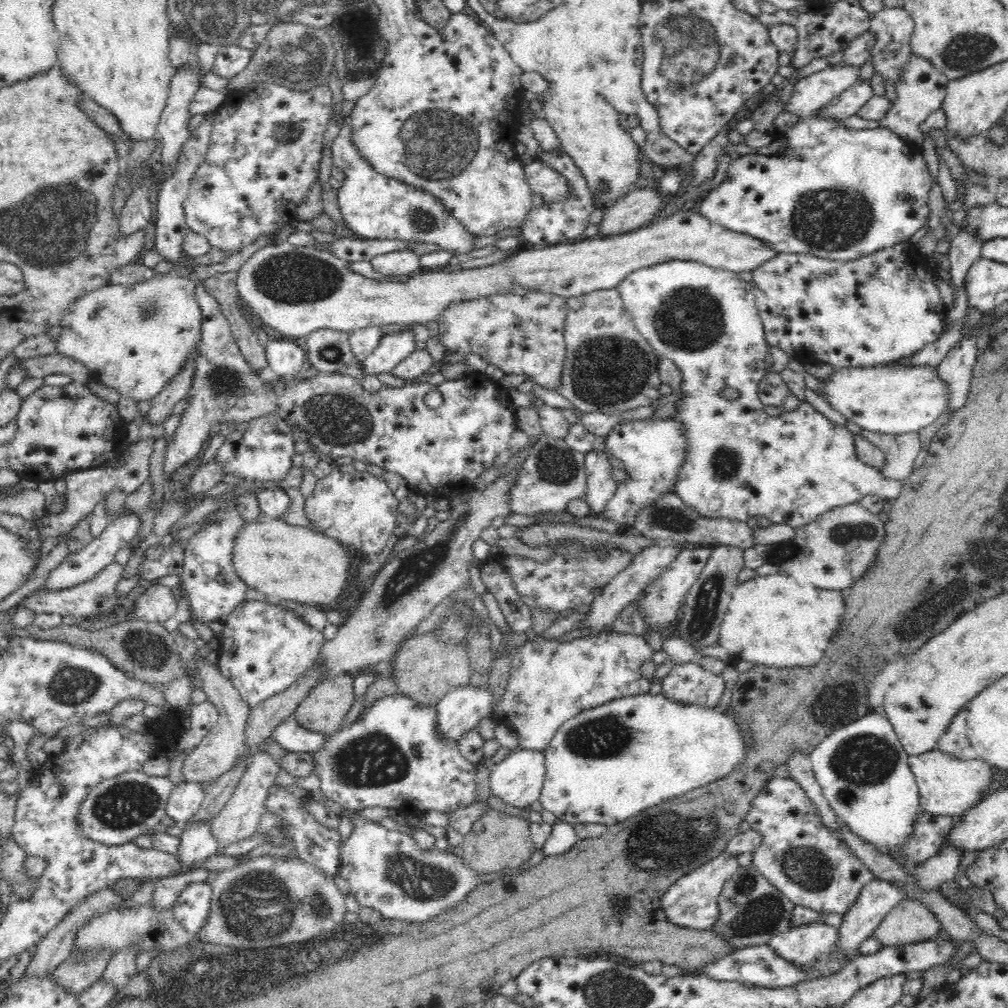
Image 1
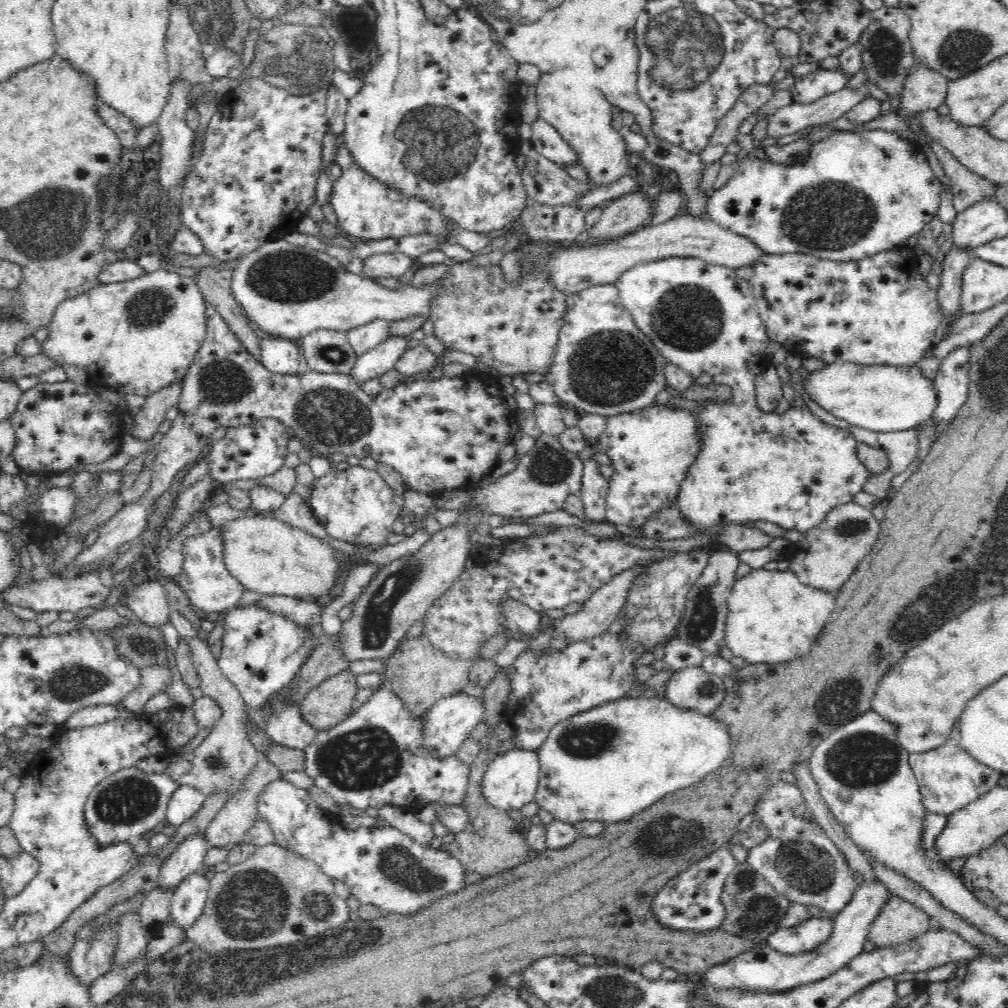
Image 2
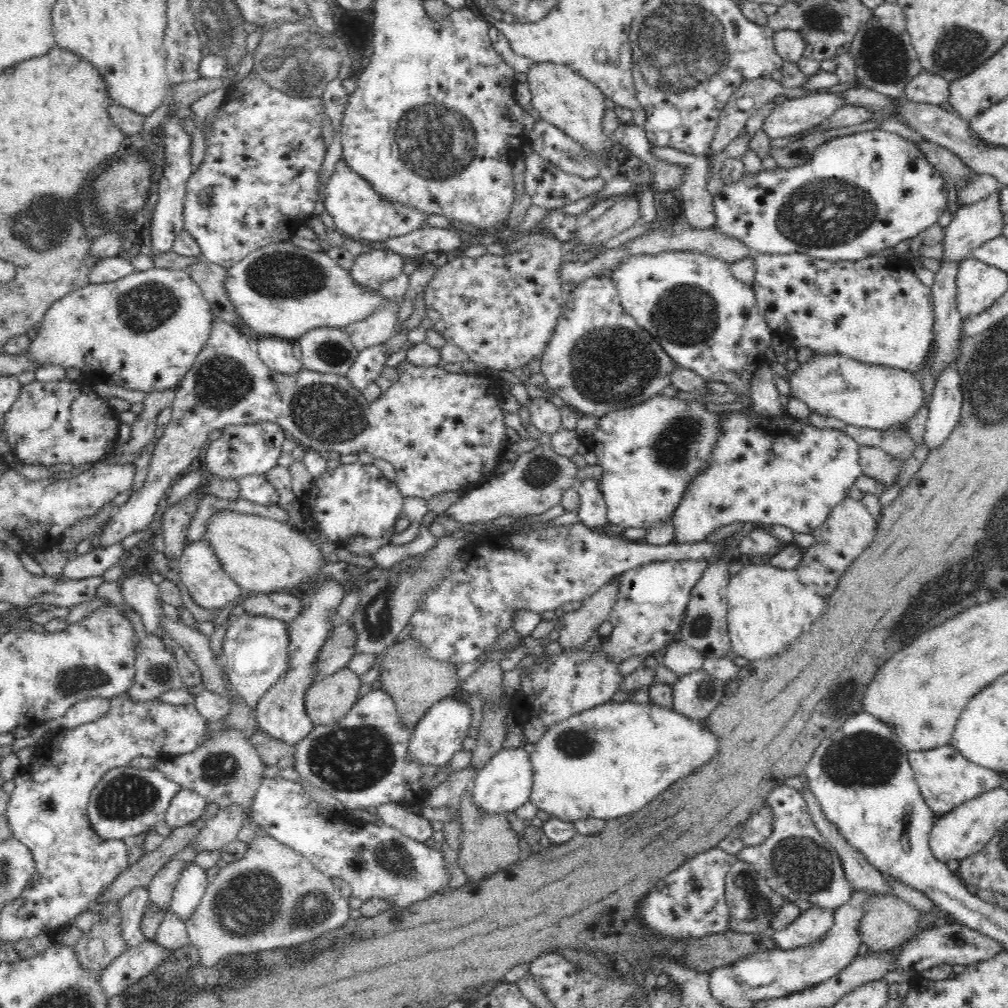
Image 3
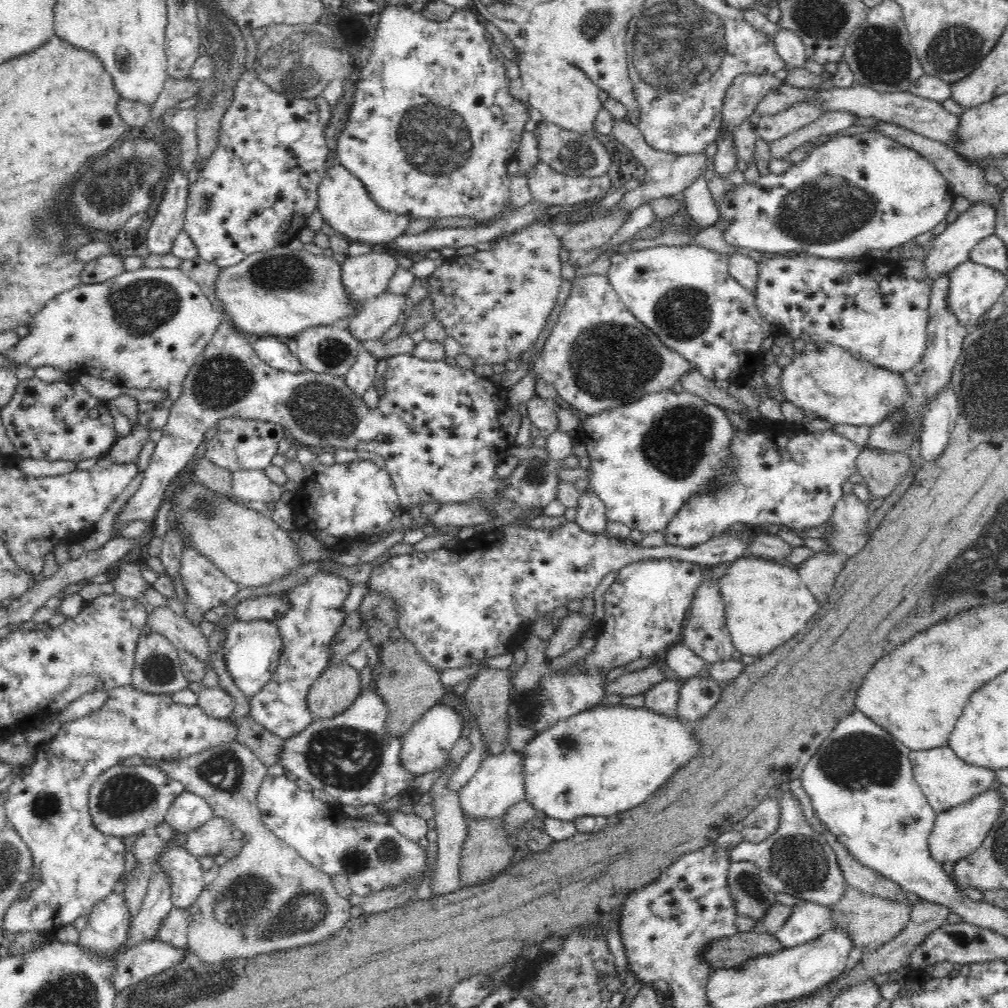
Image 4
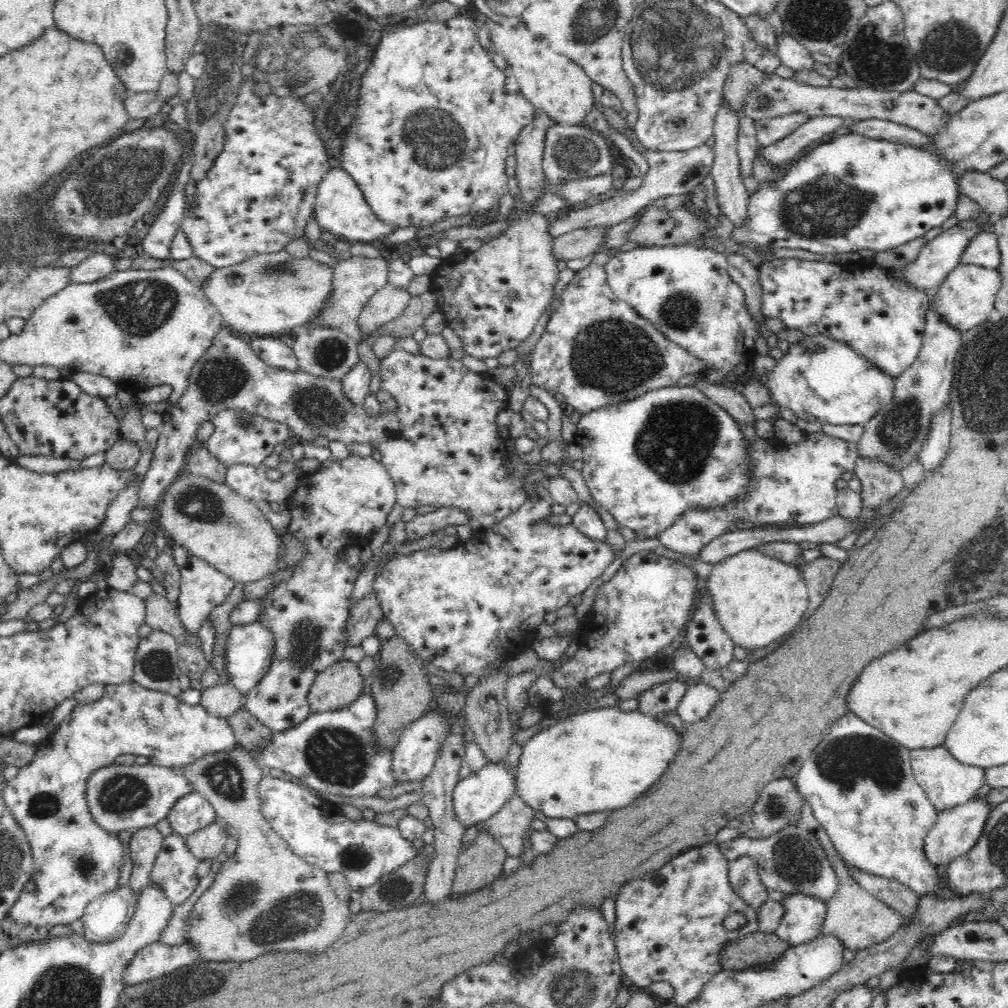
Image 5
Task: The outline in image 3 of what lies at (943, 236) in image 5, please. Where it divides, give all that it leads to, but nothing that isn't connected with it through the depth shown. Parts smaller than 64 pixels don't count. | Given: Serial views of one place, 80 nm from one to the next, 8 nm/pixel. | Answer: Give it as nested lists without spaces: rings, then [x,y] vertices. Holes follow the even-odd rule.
[[[998,192],[974,204],[959,207],[946,227],[946,236],[944,236],[946,248],[944,248],[944,258],[941,262],[951,260],[962,262],[972,258],[975,248],[980,248],[984,242],[1002,236],[1002,230],[1004,230],[1004,217],[1002,217],[1002,209],[999,205]]]

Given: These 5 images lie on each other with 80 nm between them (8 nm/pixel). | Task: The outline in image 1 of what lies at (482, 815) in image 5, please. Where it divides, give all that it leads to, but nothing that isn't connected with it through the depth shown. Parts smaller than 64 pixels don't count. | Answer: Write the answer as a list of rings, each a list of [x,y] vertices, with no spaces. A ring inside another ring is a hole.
[[[517,748],[509,751],[504,760],[495,762],[490,772],[490,794],[498,796],[504,803],[523,809],[539,801],[546,776],[544,751]]]

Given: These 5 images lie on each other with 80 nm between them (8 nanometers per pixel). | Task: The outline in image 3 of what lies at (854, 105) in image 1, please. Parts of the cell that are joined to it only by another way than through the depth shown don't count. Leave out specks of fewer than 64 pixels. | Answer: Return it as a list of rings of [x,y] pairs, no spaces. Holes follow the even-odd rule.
[[[841,92],[815,93],[801,98],[788,99],[783,105],[778,105],[763,122],[763,130],[770,140],[790,137],[800,131],[812,129],[825,121],[828,121],[840,108],[846,106],[844,95]]]

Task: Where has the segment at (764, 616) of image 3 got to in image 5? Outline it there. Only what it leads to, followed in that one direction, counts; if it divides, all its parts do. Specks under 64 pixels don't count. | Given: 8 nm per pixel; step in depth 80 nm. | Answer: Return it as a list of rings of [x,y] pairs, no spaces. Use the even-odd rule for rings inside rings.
[[[755,548],[744,550],[724,558],[722,562],[716,562],[713,566],[711,577],[702,587],[710,593],[711,600],[716,610],[716,617],[722,624],[726,634],[734,641],[735,646],[754,650],[770,646],[772,642],[780,640],[782,636],[790,634],[804,618],[809,608],[808,589],[801,575],[801,566],[776,560],[766,556],[764,552]]]

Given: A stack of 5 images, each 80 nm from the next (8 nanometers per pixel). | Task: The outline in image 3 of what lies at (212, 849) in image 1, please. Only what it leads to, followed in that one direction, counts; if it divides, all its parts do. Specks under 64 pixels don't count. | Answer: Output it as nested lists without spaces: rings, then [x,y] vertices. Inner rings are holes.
[[[191,845],[185,847],[172,858],[154,876],[148,886],[150,893],[148,907],[157,911],[158,909],[168,910],[173,895],[173,890],[180,879],[181,873],[195,862],[199,856],[199,851]]]

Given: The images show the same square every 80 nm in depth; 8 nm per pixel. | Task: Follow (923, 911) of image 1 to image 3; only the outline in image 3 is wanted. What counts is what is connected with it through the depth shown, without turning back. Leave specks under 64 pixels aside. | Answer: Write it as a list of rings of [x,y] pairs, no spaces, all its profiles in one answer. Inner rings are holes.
[[[890,893],[878,894],[868,898],[868,902],[864,904],[864,916],[858,926],[858,932],[863,943],[868,947],[868,953],[872,954],[901,947],[905,941],[915,937],[918,924],[920,924],[920,911],[915,906]]]

